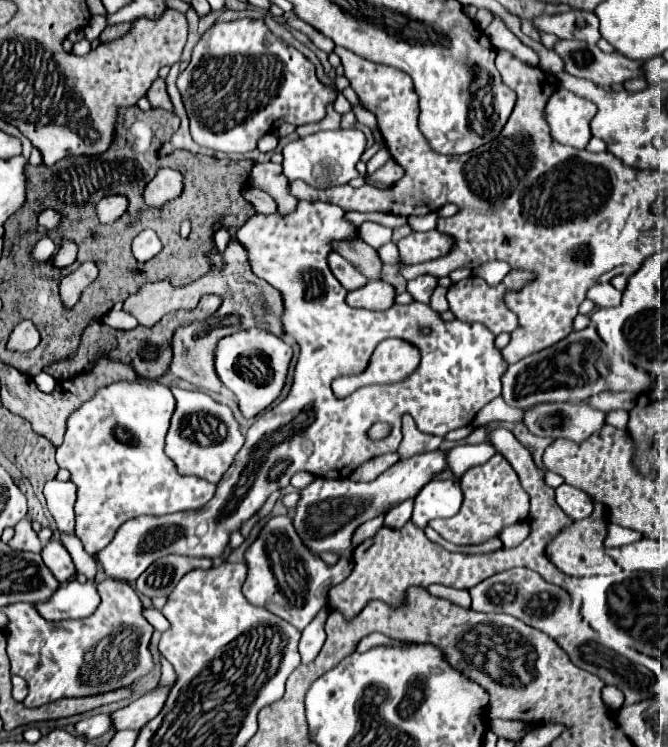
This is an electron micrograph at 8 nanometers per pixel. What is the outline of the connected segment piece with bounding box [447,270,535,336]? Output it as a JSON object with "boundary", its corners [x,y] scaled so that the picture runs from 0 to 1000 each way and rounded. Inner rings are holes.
{"boundary":[[[765,361],[762,369],[756,372],[756,378],[750,378],[747,383],[729,383],[729,378],[723,378],[723,372],[702,369],[702,372],[678,380],[672,386],[672,391],[669,391],[672,415],[690,431],[720,431],[720,434],[726,434],[741,450],[750,447],[750,444],[765,447],[774,439],[774,423],[759,412],[756,394],[765,391],[765,388],[780,388],[783,383],[789,383],[798,375],[801,375],[801,364],[786,364],[786,361]]]}

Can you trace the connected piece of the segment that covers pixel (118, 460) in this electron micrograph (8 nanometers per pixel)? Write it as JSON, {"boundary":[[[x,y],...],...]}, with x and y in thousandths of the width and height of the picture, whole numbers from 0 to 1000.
{"boundary":[[[202,506],[196,511],[169,511],[142,525],[136,535],[121,541],[100,560],[100,578],[94,597],[85,600],[85,621],[106,632],[106,643],[118,653],[112,675],[112,718],[121,723],[130,742],[142,744],[172,718],[181,701],[202,691],[244,691],[277,683],[304,680],[322,661],[322,648],[295,637],[271,637],[262,621],[247,610],[247,581],[262,549],[256,522],[238,511]]]}

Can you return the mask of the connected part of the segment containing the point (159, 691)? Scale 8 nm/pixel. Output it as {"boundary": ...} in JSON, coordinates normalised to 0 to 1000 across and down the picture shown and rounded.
{"boundary":[[[232,921],[229,926],[199,937],[193,945],[169,953],[166,956],[169,975],[172,977],[187,977],[187,975],[211,977],[226,961],[232,961],[241,953],[250,937],[250,929],[253,929],[250,921]]]}

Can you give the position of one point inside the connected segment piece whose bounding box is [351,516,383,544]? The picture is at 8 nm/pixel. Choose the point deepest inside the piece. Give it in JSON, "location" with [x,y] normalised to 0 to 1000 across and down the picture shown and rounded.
{"location":[548,710]}

